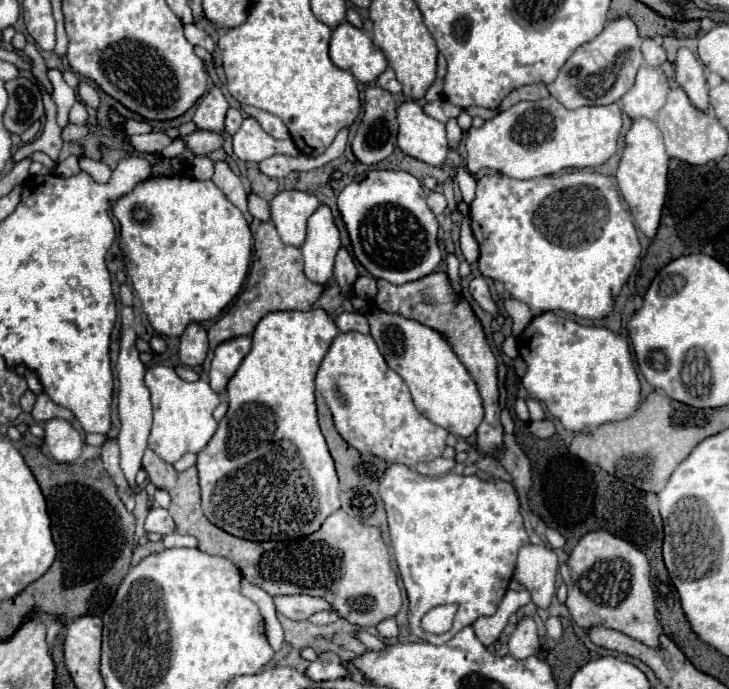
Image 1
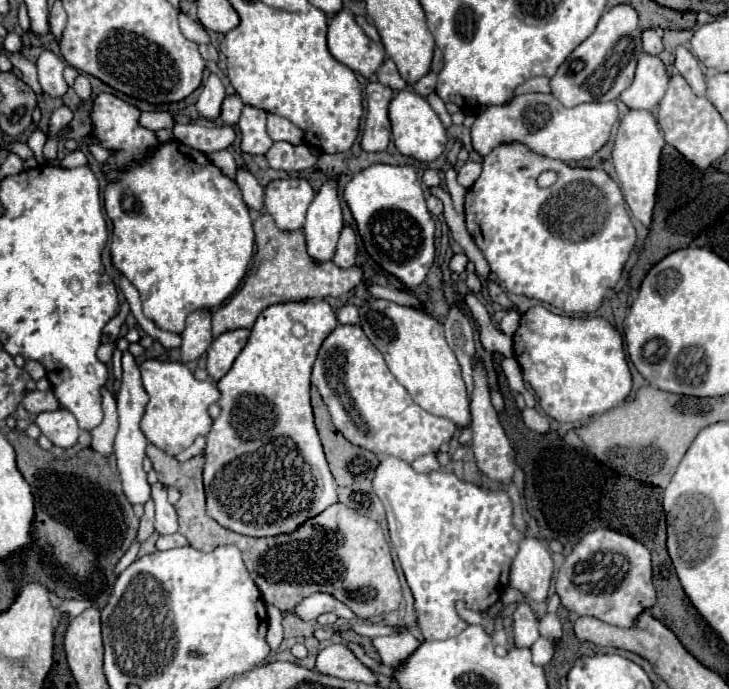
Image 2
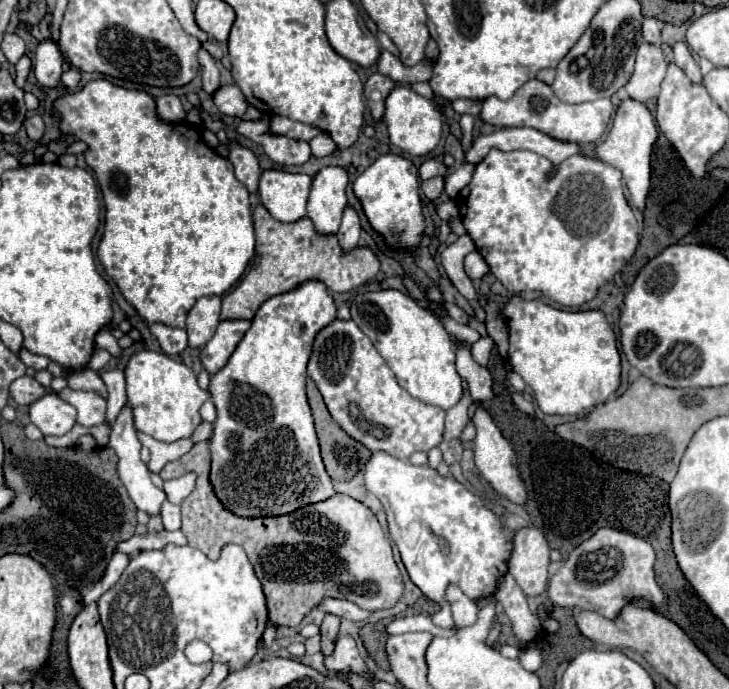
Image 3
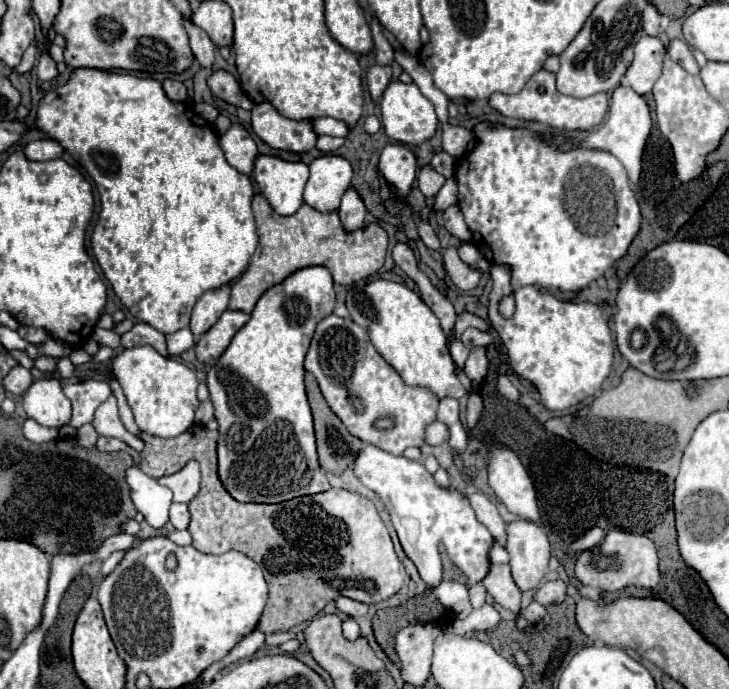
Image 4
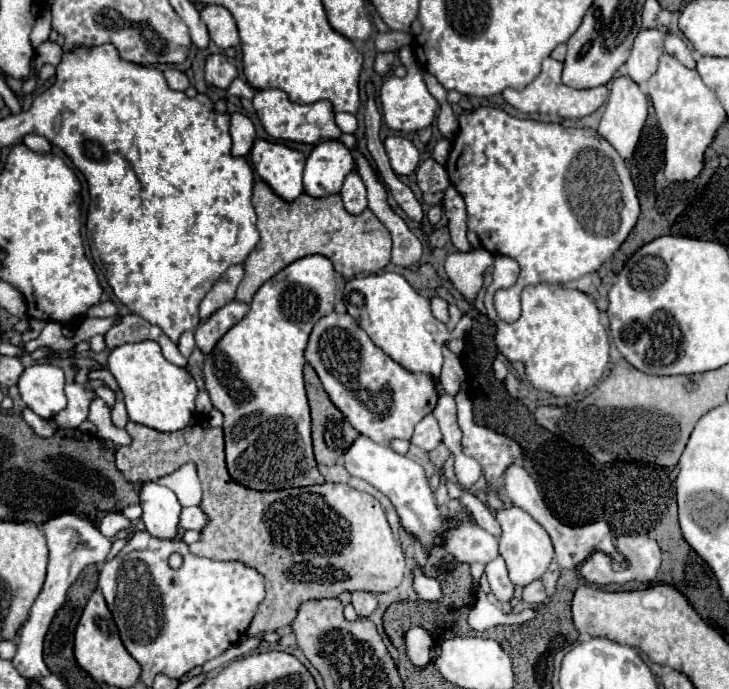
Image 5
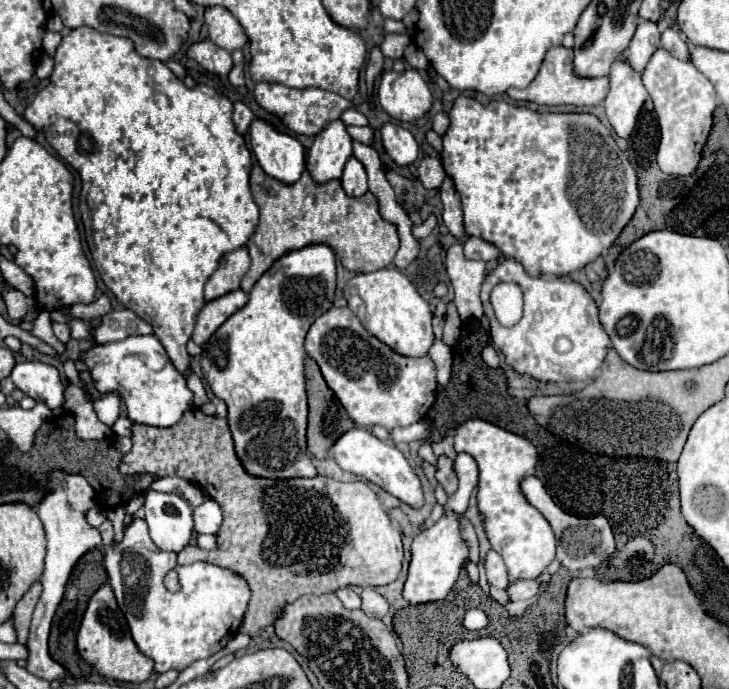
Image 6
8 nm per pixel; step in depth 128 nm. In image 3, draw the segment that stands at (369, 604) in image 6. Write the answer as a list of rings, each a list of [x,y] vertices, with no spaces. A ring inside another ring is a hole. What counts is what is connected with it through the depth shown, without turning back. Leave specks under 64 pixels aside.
[[[336,598],[322,600],[318,608],[324,610],[326,614],[334,614],[334,616],[340,616],[340,618],[346,618],[346,620],[366,620],[366,618],[370,616],[368,610],[362,610],[362,608],[356,606],[354,602],[336,600]]]

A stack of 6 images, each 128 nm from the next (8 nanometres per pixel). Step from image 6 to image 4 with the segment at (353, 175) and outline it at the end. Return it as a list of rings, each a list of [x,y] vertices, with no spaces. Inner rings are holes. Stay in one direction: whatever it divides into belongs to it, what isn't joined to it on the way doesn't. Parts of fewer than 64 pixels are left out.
[[[350,186],[344,192],[338,214],[340,214],[340,220],[342,220],[344,228],[348,228],[348,230],[356,230],[356,228],[362,228],[364,226],[366,206],[364,206],[364,200],[360,198],[360,194],[356,192],[354,186]]]

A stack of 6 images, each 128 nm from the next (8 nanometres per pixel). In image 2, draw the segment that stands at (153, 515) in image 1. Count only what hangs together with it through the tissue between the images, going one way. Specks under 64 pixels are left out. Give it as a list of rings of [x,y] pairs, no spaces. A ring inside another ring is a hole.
[[[156,482],[152,486],[152,498],[156,502],[156,532],[174,534],[178,530],[178,516],[176,516],[176,508],[168,502],[166,486]]]

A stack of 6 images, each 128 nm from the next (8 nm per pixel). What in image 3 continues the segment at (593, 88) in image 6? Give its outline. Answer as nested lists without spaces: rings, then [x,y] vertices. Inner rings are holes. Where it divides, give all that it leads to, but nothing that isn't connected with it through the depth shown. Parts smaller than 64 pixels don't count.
[[[536,78],[528,80],[522,88],[518,88],[510,100],[500,100],[496,96],[490,96],[482,102],[482,120],[488,124],[496,124],[504,128],[530,126],[554,138],[570,140],[578,144],[598,142],[610,122],[610,116],[612,116],[612,102],[608,98],[598,98],[584,104],[566,104],[556,98],[556,94],[546,82]]]

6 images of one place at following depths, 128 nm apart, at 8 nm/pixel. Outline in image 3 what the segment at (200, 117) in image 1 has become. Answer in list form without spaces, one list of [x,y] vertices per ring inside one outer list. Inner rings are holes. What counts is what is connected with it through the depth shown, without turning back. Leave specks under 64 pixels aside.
[[[202,46],[200,52],[198,52],[198,60],[200,60],[200,68],[202,68],[202,82],[204,82],[204,90],[208,94],[212,94],[218,86],[220,86],[220,80],[218,80],[218,68],[216,68],[216,62],[214,58],[210,56],[210,52]]]

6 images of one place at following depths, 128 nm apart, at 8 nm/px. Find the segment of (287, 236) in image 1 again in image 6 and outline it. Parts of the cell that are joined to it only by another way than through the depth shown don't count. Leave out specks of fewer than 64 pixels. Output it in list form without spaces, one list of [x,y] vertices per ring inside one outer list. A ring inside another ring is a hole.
[[[254,118],[250,124],[250,146],[268,176],[284,184],[294,184],[300,178],[304,170],[304,146],[294,136],[278,132],[262,118]]]

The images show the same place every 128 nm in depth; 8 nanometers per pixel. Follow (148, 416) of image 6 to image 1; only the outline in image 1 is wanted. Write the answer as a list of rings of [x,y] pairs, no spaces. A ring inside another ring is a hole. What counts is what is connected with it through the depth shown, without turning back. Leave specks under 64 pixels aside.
[[[168,366],[150,368],[146,372],[146,386],[152,394],[154,406],[154,424],[148,436],[148,446],[170,464],[174,464],[184,452],[200,452],[218,426],[212,412],[220,404],[220,396],[206,380],[186,382]]]

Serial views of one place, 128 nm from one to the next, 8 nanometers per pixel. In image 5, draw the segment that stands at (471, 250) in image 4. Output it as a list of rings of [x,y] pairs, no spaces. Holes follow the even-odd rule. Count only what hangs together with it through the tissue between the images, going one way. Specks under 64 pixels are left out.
[[[448,186],[444,190],[444,214],[448,218],[448,230],[450,230],[450,238],[454,242],[454,246],[460,252],[468,252],[470,244],[466,238],[466,206],[464,206],[464,198],[458,194],[458,190],[454,186]]]

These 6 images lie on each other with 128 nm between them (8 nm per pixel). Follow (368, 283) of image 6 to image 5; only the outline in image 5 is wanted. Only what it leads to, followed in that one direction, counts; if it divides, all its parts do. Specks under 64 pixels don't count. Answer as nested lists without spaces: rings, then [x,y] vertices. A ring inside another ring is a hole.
[[[396,272],[370,274],[354,278],[344,288],[344,304],[350,316],[356,318],[360,328],[368,332],[372,342],[380,346],[392,360],[410,372],[428,372],[432,378],[442,370],[442,346],[448,330],[430,312],[430,302],[422,298],[404,276]]]

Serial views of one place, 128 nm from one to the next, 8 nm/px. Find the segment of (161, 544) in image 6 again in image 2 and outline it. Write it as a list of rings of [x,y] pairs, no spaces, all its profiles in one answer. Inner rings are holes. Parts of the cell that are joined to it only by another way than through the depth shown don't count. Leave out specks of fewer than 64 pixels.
[[[120,338],[118,340],[118,348],[124,352],[122,356],[122,388],[116,396],[118,402],[118,418],[120,418],[120,428],[116,434],[116,442],[114,442],[114,454],[116,454],[116,462],[118,462],[118,472],[122,478],[122,486],[124,486],[124,494],[132,504],[146,504],[152,498],[150,492],[150,484],[148,484],[148,474],[142,468],[142,460],[146,456],[144,448],[146,448],[146,436],[140,430],[140,416],[144,414],[144,404],[148,402],[148,394],[142,388],[142,380],[140,380],[140,370],[134,362],[134,356],[128,352],[128,340]]]

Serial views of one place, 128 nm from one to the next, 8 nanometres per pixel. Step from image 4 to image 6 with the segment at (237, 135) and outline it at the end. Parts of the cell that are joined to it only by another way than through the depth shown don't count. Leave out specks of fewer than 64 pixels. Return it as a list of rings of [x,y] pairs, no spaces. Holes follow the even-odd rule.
[[[236,102],[234,104],[234,124],[236,124],[236,130],[240,134],[246,134],[252,118],[254,118],[254,114],[252,114],[252,110],[244,102]]]

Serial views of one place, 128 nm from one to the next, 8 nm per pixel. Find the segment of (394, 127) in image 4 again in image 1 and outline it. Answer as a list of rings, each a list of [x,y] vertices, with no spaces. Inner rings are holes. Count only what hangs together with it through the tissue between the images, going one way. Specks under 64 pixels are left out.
[[[406,100],[398,106],[398,146],[404,154],[426,164],[440,166],[448,154],[448,140],[444,124],[424,112],[424,108]]]

